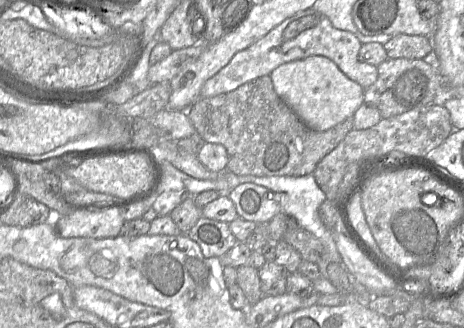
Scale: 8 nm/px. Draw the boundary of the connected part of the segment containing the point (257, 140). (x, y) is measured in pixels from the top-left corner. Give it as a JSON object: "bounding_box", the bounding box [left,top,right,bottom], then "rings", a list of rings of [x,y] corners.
{"bounding_box":[186,75,354,176],"rings":[[[270,75],[261,76],[227,93],[219,94],[217,96],[209,98],[199,98],[186,110],[186,112],[192,124],[194,125],[197,133],[204,139],[205,142],[221,144],[226,148],[229,155],[227,170],[237,175],[304,176],[307,174],[312,174],[317,164],[322,160],[322,158],[326,156],[329,152],[331,152],[344,139],[344,137],[348,134],[348,132],[350,132],[354,128],[353,118],[348,118],[345,121],[337,124],[336,126],[326,131],[317,131],[310,128],[295,114],[295,112],[277,94]]]}

